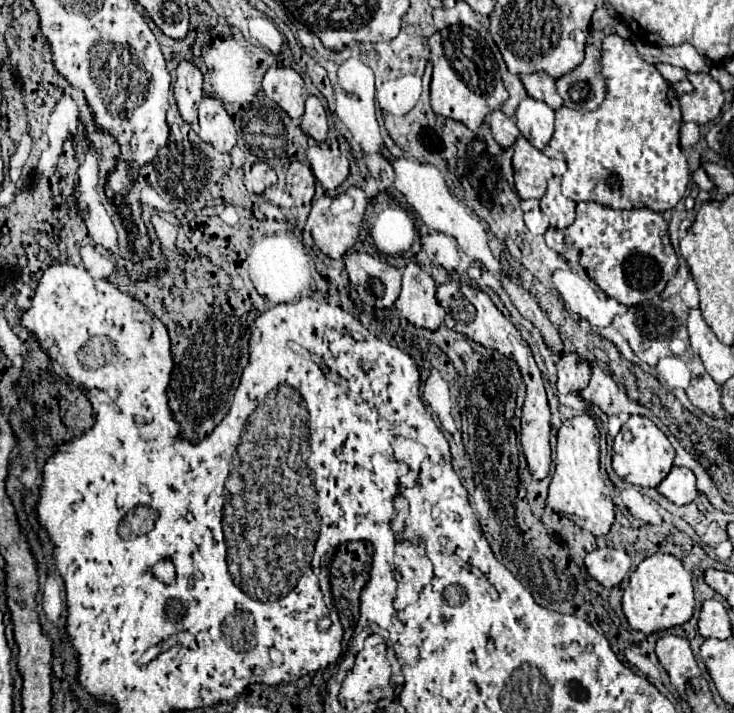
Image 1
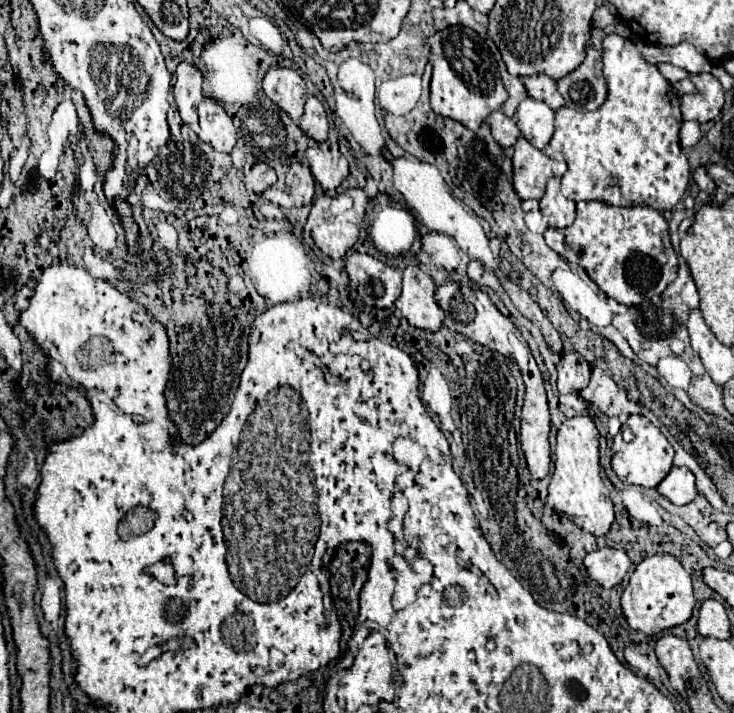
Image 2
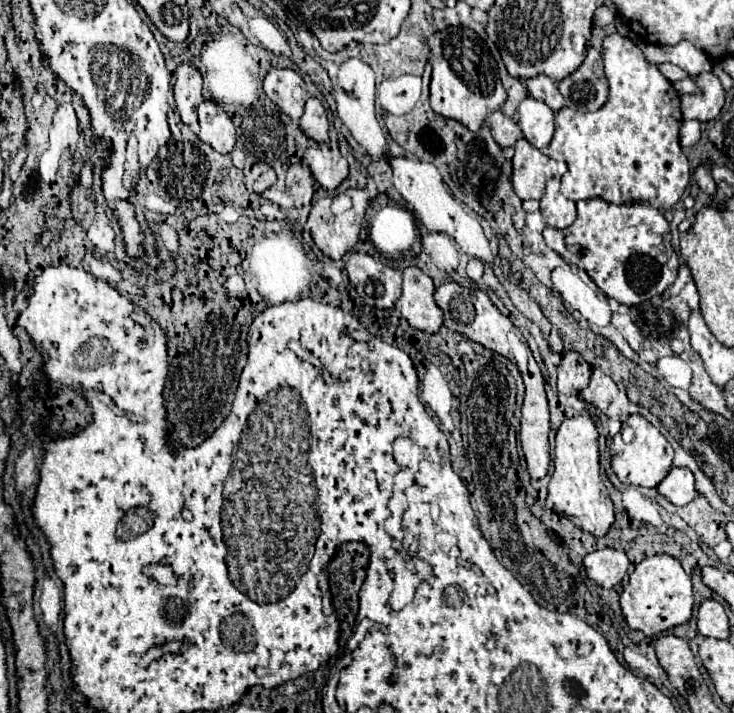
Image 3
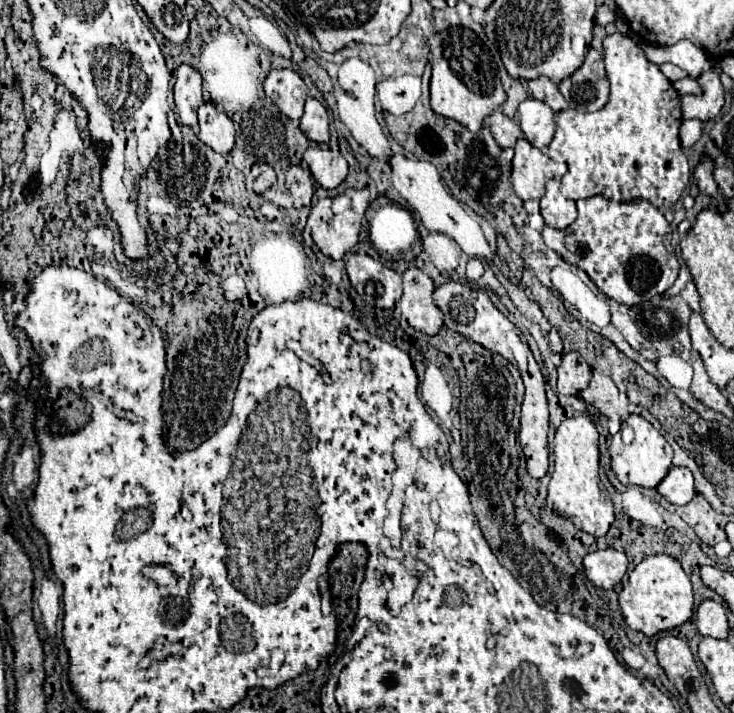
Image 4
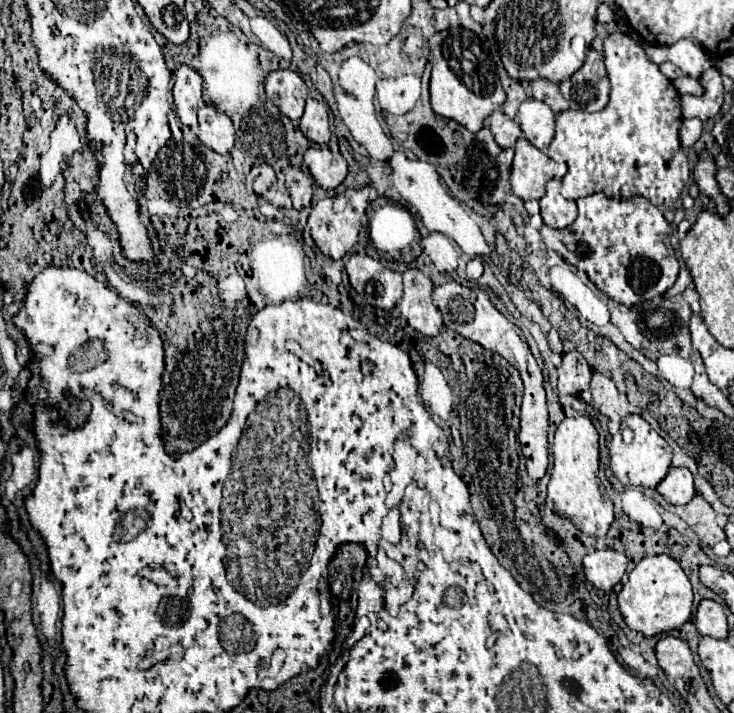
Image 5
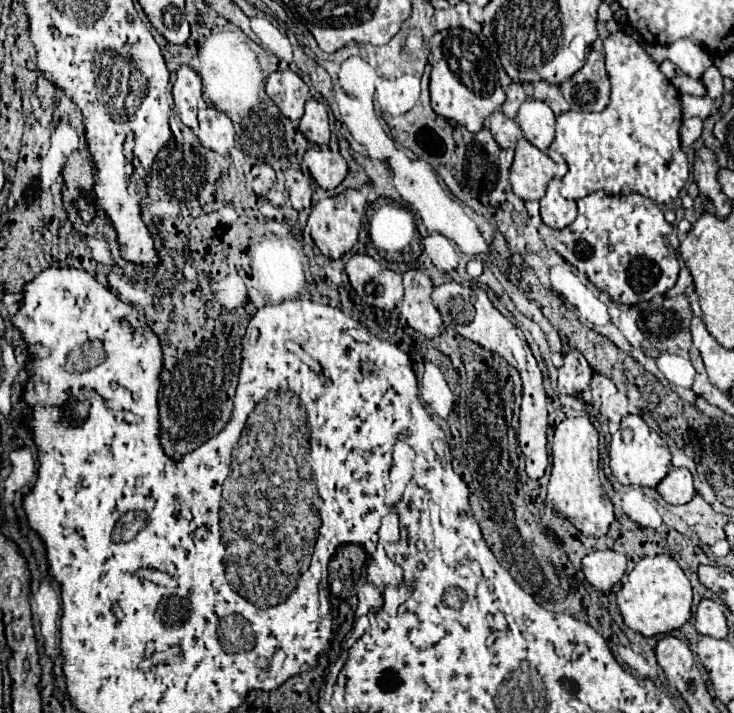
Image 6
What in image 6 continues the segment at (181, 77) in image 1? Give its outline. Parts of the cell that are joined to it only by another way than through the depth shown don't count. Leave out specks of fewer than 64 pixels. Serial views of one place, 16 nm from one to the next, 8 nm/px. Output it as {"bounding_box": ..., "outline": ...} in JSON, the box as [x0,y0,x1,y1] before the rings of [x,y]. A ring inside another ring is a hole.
{"bounding_box":[172,66,202,130],"outline":[[[190,66],[178,68],[172,94],[174,94],[174,106],[176,106],[178,118],[186,126],[196,130],[198,128],[196,112],[202,104],[202,80]]]}

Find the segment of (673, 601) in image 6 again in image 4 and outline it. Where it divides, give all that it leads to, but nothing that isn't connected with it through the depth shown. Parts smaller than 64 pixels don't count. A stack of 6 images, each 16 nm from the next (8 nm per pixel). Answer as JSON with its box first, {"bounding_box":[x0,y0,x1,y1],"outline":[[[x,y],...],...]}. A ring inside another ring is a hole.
{"bounding_box":[620,554,692,636],"outline":[[[656,554],[644,558],[628,578],[628,584],[620,592],[620,610],[626,624],[632,630],[640,630],[646,636],[656,636],[660,632],[672,630],[692,616],[692,584],[690,576],[682,570],[680,562],[668,554]]]}

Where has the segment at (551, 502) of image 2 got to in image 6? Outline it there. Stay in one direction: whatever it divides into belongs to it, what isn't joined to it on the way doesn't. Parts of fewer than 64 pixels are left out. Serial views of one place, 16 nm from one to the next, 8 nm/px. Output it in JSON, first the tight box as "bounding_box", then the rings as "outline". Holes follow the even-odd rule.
{"bounding_box":[546,416,614,536],"outline":[[[588,416],[562,420],[552,442],[554,466],[548,482],[546,506],[558,516],[568,518],[586,536],[604,536],[614,522],[612,502],[598,478],[598,432]]]}

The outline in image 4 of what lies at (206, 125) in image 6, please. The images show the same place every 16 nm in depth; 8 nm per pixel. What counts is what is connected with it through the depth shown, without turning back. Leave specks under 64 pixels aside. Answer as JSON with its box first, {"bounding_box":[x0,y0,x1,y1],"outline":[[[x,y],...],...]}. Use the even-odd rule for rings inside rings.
{"bounding_box":[198,102,236,154],"outline":[[[204,102],[198,108],[198,122],[200,122],[198,138],[204,144],[208,144],[220,154],[228,154],[234,148],[236,142],[234,124],[220,106],[216,106],[214,102]]]}

